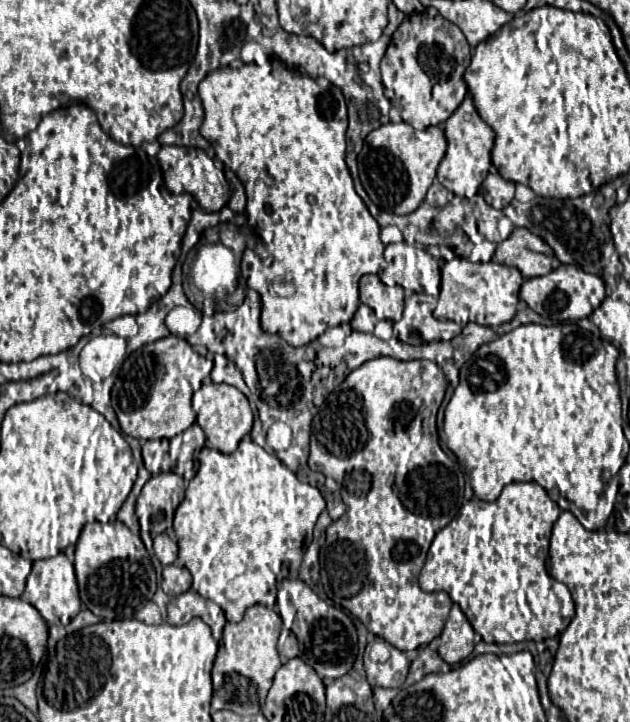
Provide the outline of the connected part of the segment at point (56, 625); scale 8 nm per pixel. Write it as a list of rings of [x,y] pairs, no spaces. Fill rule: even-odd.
[[[58,553],[56,557],[32,563],[32,570],[28,575],[22,599],[28,601],[30,605],[34,605],[48,625],[47,656],[50,655],[50,643],[56,643],[56,639],[67,635],[66,626],[70,623],[70,619],[74,619],[80,613],[82,603],[80,603],[78,593],[73,562],[64,553]]]

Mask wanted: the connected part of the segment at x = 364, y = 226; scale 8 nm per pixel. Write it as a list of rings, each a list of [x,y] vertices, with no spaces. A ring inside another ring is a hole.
[[[272,59],[268,65],[258,67],[256,63],[244,65],[242,69],[232,69],[232,67],[224,67],[218,69],[214,73],[210,73],[198,87],[198,95],[202,99],[204,105],[204,123],[200,127],[200,133],[214,143],[216,149],[216,157],[230,167],[232,171],[236,171],[236,175],[240,177],[240,181],[246,187],[246,215],[248,215],[248,225],[254,229],[254,233],[258,235],[258,239],[262,241],[266,253],[256,253],[256,251],[246,251],[240,263],[240,273],[246,281],[248,287],[252,287],[254,291],[260,293],[262,299],[262,315],[260,315],[260,325],[266,333],[276,333],[280,335],[288,345],[292,347],[304,347],[310,341],[314,341],[318,335],[322,335],[326,329],[342,325],[342,323],[350,323],[350,319],[354,317],[360,299],[358,299],[358,281],[362,275],[366,273],[380,273],[386,267],[384,261],[384,245],[380,241],[380,225],[376,223],[376,219],[370,215],[370,211],[366,209],[364,201],[358,197],[358,193],[354,191],[352,185],[352,177],[350,171],[346,167],[344,155],[346,155],[346,127],[348,127],[348,117],[346,117],[346,101],[342,97],[340,89],[334,89],[332,85],[326,89],[322,85],[318,85],[318,81],[310,79],[310,77],[302,77],[300,73],[294,73],[286,67],[282,67],[278,63],[278,59]]]

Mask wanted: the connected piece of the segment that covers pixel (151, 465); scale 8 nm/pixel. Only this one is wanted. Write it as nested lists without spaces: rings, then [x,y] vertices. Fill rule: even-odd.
[[[148,440],[141,448],[143,463],[151,474],[168,472],[171,468],[169,440]]]

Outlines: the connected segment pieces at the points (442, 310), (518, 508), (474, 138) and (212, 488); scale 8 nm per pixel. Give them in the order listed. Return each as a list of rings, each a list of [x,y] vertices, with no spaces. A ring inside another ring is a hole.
[[[454,257],[442,267],[440,299],[433,312],[438,319],[450,319],[458,325],[476,321],[478,325],[502,325],[512,321],[518,307],[518,291],[522,285],[522,275],[514,267],[502,263],[472,263],[464,257]]]
[[[510,483],[504,487],[504,491],[500,493],[500,497],[492,503],[486,503],[486,501],[480,501],[480,499],[470,499],[468,503],[462,505],[458,517],[454,517],[454,521],[450,521],[444,529],[440,529],[432,541],[432,547],[428,551],[428,559],[420,571],[418,577],[419,586],[422,587],[422,591],[446,591],[450,595],[450,599],[454,603],[460,605],[460,609],[464,611],[464,615],[468,617],[468,621],[472,623],[474,631],[486,641],[486,643],[516,643],[522,641],[544,641],[548,637],[556,637],[560,635],[568,623],[572,621],[574,617],[574,601],[572,601],[572,595],[568,591],[568,587],[556,579],[552,579],[546,571],[546,557],[548,557],[548,543],[550,543],[550,533],[552,533],[552,525],[556,523],[560,515],[560,507],[548,497],[548,493],[538,485],[538,483]]]
[[[468,95],[462,105],[448,117],[446,125],[444,125],[444,133],[448,139],[448,149],[444,159],[440,161],[438,167],[438,181],[452,191],[454,195],[460,197],[474,197],[478,193],[480,183],[484,181],[484,177],[488,175],[488,169],[492,167],[490,161],[490,151],[494,147],[494,131],[488,123],[484,123],[484,119],[478,115],[472,97]]]
[[[244,437],[230,455],[204,447],[198,453],[198,471],[188,483],[186,497],[174,515],[173,529],[179,548],[176,563],[190,569],[192,587],[196,587],[202,597],[218,603],[230,623],[238,623],[244,611],[256,603],[266,607],[276,605],[279,572],[280,577],[298,577],[302,555],[312,541],[314,523],[324,507],[324,497],[316,487],[298,481],[276,455],[264,451],[250,437]]]

